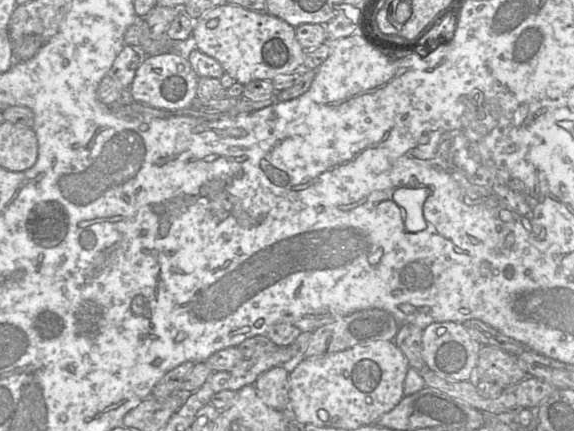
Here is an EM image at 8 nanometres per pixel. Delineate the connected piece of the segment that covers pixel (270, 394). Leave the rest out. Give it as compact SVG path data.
M276 366L264 372L254 383L261 400L270 408L289 412L290 366Z

